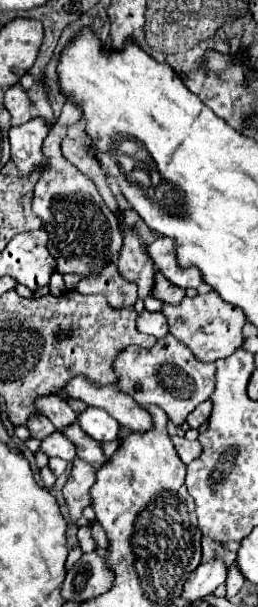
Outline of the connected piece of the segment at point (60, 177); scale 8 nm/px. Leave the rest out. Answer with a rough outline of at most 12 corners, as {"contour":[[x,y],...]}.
{"contour":[[65,101],[43,153],[33,211],[59,273],[115,263],[117,215],[63,155],[81,109]]}

